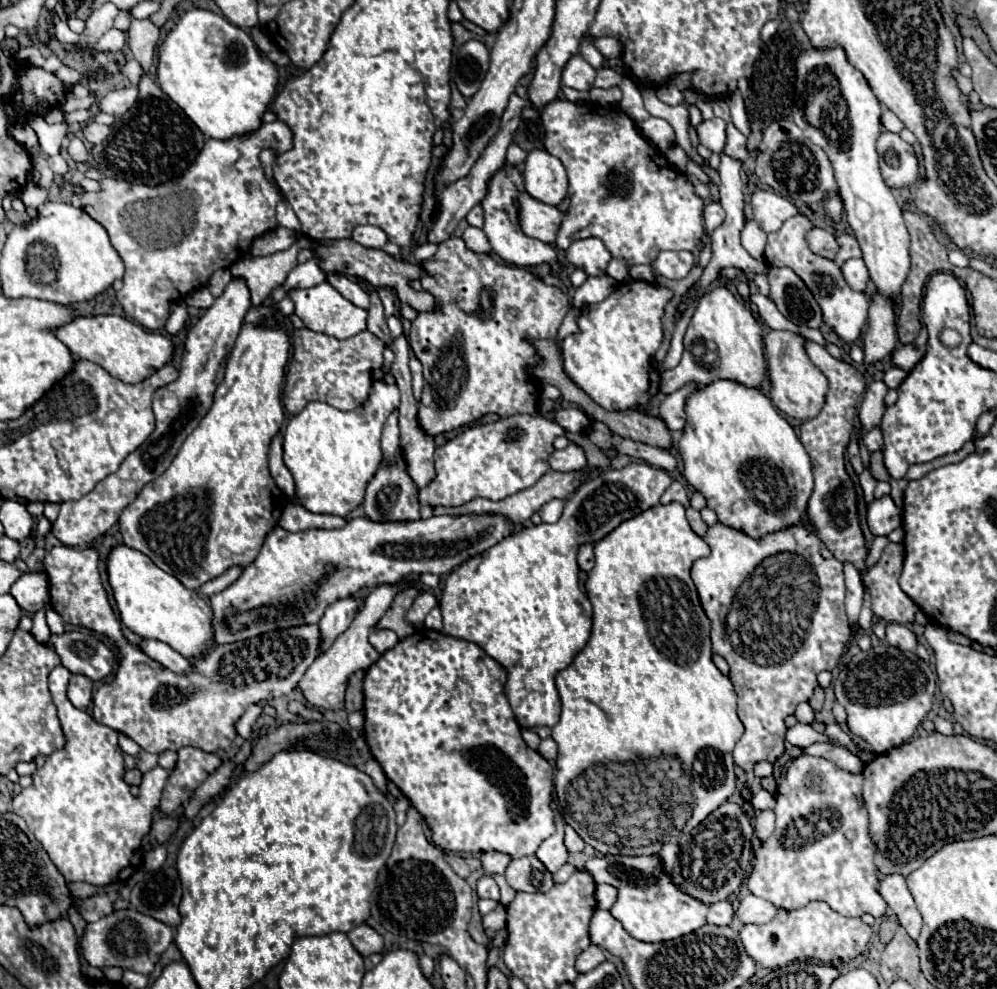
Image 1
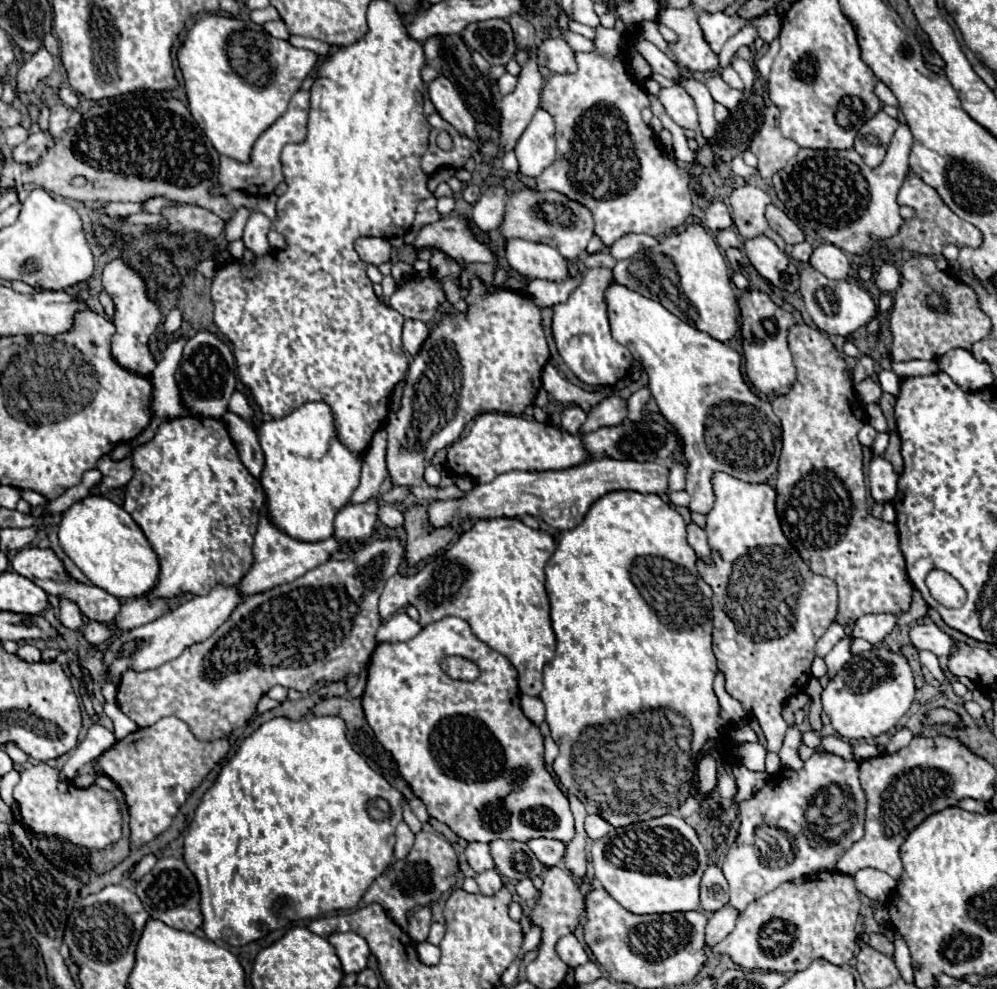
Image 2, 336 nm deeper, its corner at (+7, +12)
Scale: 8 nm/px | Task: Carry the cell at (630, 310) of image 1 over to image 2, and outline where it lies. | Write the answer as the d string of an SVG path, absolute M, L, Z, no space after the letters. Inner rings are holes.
M589 269L581 285L569 295L565 303L553 307L553 339L565 365L585 385L607 385L613 387L631 367L631 353L623 345L615 343L609 331L609 319L605 309L605 287L613 279L611 269Z

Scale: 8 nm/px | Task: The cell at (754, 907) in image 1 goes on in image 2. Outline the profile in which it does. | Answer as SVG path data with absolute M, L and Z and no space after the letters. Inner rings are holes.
M725 905L719 911L715 911L711 917L713 919L709 919L707 927L705 927L705 945L707 947L717 945L723 937L727 937L733 931L733 925L735 925L739 913L733 907Z

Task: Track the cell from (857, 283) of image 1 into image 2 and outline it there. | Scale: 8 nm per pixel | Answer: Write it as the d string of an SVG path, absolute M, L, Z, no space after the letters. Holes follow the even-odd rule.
M821 243L813 251L809 263L829 279L845 279L849 269L851 269L851 263L849 263L847 255L831 243Z

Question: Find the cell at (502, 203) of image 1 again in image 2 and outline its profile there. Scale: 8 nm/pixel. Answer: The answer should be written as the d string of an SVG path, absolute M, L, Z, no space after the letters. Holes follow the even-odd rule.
M513 239L505 247L507 261L513 271L525 279L547 279L565 281L569 279L567 261L549 245Z

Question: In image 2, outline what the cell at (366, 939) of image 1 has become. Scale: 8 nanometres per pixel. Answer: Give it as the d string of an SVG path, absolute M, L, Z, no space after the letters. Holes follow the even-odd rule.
M333 933L329 937L329 943L335 947L337 957L341 959L343 965L343 973L359 973L367 967L367 959L369 959L369 947L367 941L363 937L359 937L357 933Z

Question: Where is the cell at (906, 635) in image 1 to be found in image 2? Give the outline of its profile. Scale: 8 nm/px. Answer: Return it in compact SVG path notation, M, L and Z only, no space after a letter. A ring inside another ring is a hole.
M917 623L911 629L911 643L921 651L927 649L931 653L935 653L937 657L949 657L955 649L955 641L953 637L949 637L947 633L943 633L935 623Z

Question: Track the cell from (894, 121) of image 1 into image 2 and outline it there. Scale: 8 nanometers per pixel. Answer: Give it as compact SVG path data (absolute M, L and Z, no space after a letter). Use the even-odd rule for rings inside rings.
M877 83L877 87L875 87L875 93L877 93L877 97L883 101L883 103L887 103L887 105L895 105L897 107L897 99L895 99L895 95L893 95L893 91L885 85L885 83Z

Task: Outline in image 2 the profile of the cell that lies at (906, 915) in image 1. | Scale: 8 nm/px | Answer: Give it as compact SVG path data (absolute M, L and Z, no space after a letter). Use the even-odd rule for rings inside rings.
M859 869L855 875L855 887L861 895L869 897L869 899L877 899L881 903L885 903L889 899L889 893L893 893L895 889L895 879L889 877L887 873L879 871L879 869Z

